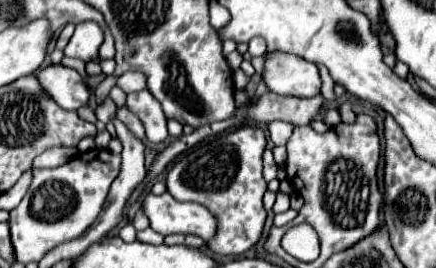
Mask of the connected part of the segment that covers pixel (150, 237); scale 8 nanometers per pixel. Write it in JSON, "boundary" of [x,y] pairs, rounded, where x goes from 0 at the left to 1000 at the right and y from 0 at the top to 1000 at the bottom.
{"boundary":[[[337,851],[328,866],[314,866],[314,896],[333,903],[333,910],[374,910],[374,881],[365,881],[356,858]]]}

